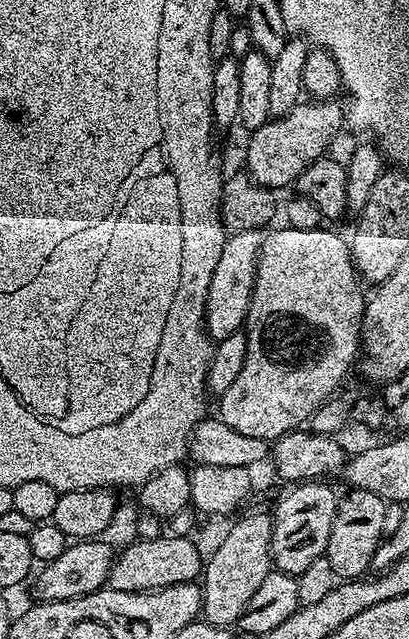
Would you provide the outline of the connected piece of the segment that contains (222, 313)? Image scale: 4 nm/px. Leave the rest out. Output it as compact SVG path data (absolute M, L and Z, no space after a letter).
M236 231L226 237L212 283L208 286L206 305L206 332L211 342L228 339L228 335L239 332L246 324L248 307L254 290L254 267L258 259L260 237L254 231Z

